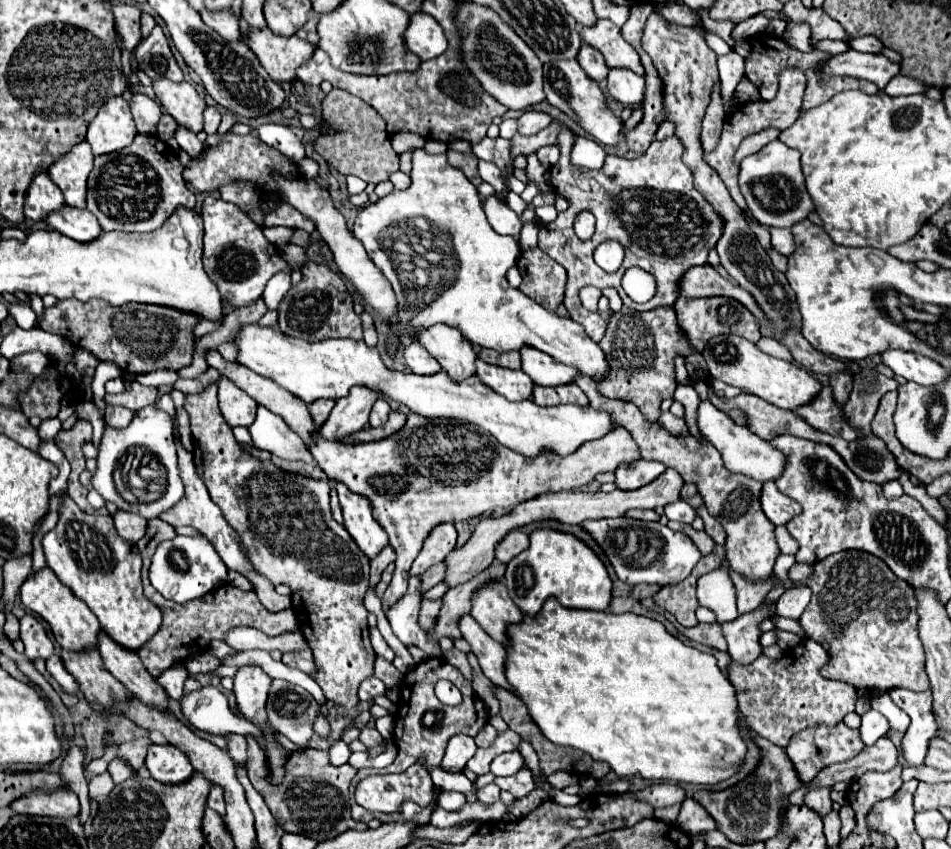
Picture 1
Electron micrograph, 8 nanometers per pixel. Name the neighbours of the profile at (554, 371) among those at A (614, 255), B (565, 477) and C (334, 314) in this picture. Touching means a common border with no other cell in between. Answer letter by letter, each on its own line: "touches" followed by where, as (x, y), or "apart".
A: apart
B: apart
C: apart

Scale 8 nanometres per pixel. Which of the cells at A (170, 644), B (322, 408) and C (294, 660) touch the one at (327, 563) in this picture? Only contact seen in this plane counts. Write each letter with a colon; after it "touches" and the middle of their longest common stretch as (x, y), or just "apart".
A: touches (296, 617)
B: apart
C: touches (312, 658)

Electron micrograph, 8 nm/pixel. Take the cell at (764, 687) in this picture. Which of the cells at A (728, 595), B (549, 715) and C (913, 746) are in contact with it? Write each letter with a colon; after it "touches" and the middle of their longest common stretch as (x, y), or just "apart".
A: apart
B: touches (736, 694)
C: apart

